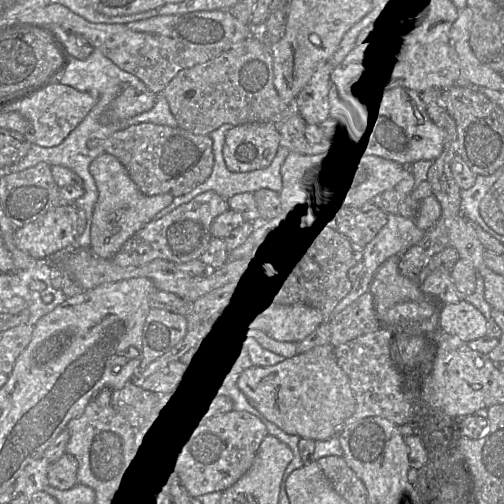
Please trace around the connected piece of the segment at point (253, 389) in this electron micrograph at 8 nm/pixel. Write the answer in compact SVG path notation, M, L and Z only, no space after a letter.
M331 344L317 346L273 366L251 366L243 370L237 387L267 420L289 435L326 441L355 411L349 378L337 364Z

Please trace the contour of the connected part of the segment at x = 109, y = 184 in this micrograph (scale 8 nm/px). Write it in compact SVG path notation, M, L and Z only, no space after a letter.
M110 154L96 157L89 165L89 171L98 190L98 199L92 216L89 249L100 258L112 259L124 243L153 220L159 211L169 206L174 197L171 194L153 196L143 194L131 179L127 169Z

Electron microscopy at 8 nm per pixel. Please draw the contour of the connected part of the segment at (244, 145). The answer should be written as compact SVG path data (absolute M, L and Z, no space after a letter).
M245 123L225 134L223 158L231 172L250 172L267 168L279 147L276 124Z

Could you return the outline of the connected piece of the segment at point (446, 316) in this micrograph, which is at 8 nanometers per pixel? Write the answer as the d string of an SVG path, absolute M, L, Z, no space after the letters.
M466 300L444 304L439 313L440 330L468 343L487 334L487 319Z

